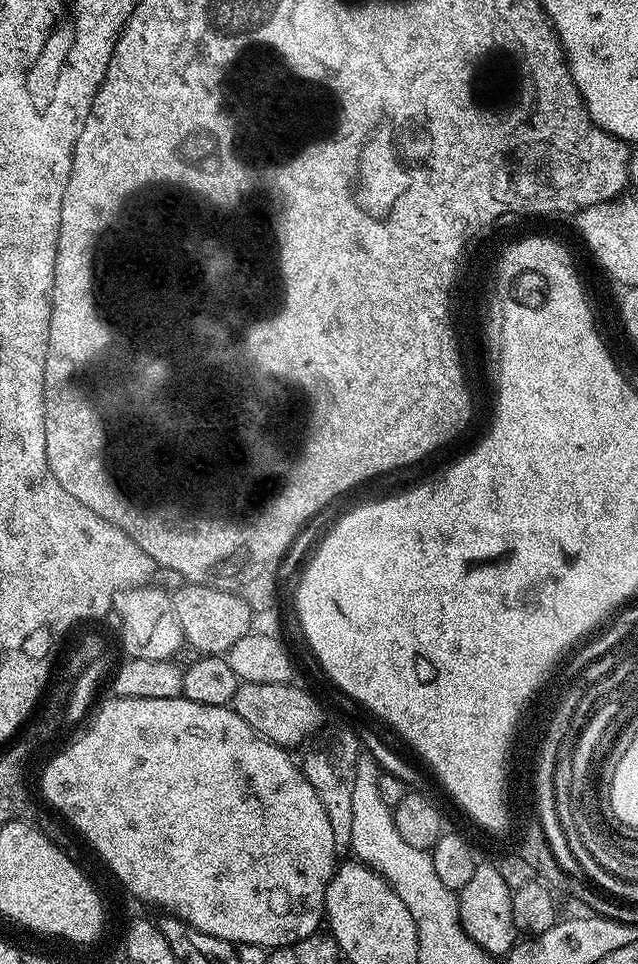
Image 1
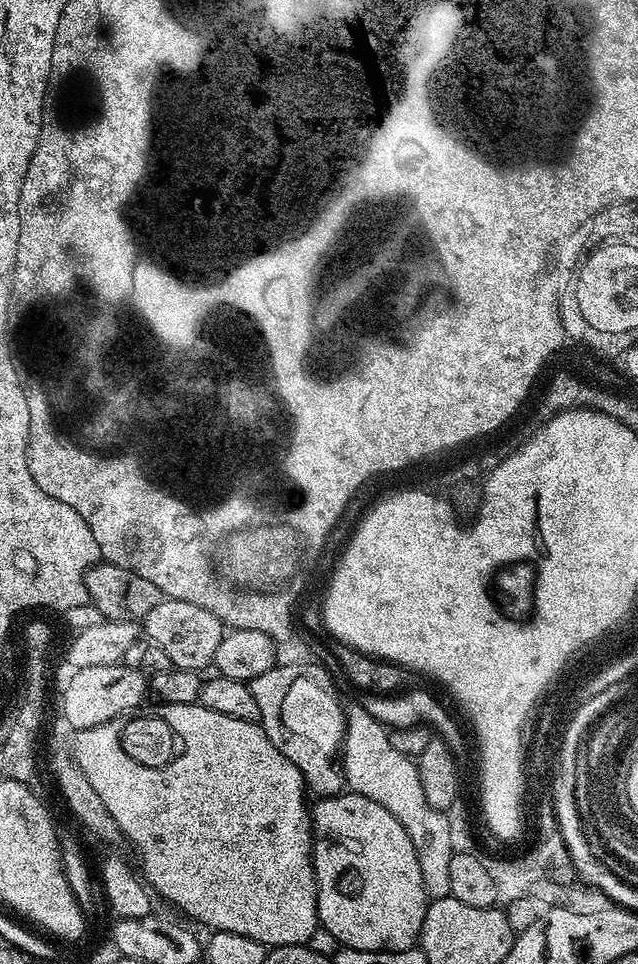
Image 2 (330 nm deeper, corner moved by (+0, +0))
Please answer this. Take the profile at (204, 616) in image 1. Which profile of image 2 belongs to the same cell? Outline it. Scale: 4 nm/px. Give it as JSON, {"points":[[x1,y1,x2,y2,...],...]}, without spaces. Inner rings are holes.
{"points":[[167,598,161,599,160,604,154,606,154,610,150,610,150,614,142,621,143,635,162,648,163,653,170,658,173,668,204,670,207,664,209,667,216,659,216,651,225,631,224,623,210,614,210,610,202,610,202,606,193,606,191,602]]}

